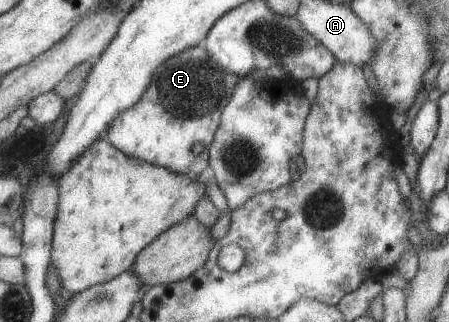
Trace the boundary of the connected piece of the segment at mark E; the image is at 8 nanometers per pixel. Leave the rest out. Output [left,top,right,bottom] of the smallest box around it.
[106,44,246,179]

